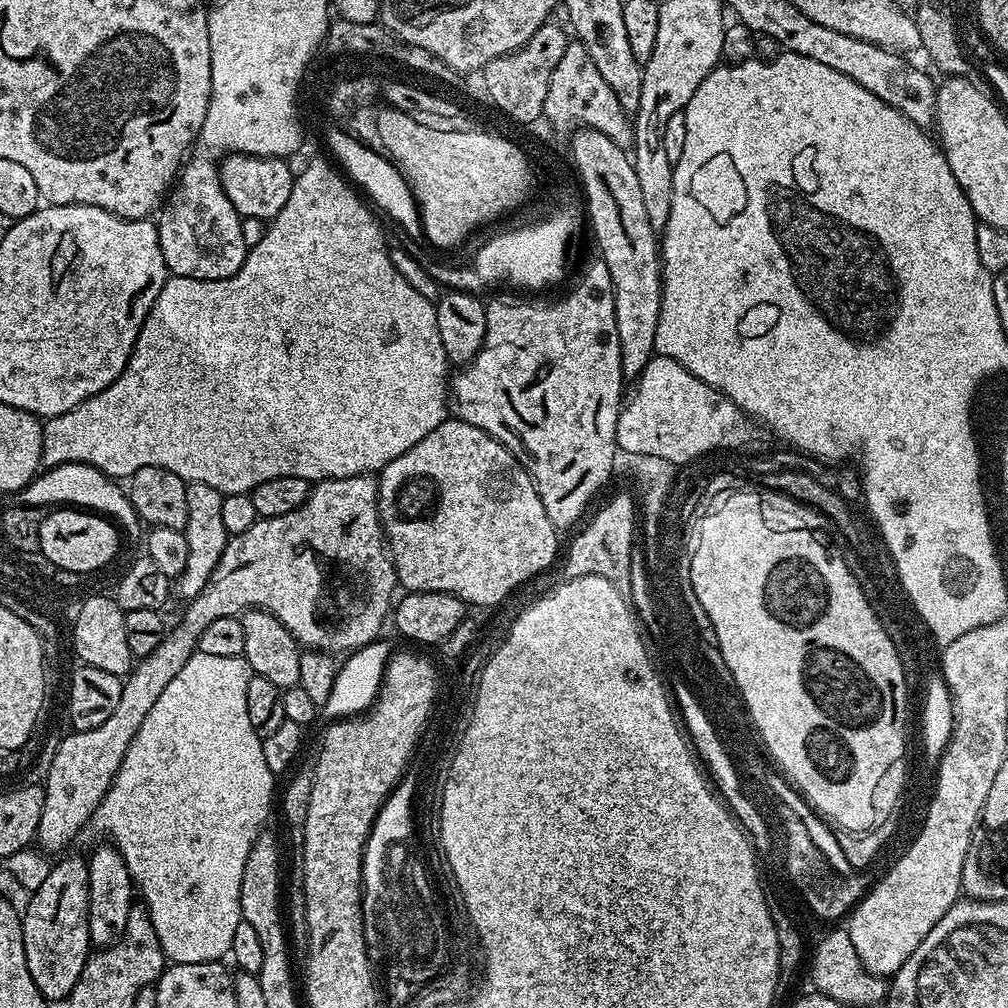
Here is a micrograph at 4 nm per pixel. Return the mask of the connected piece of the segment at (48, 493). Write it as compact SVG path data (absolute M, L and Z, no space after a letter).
M64 463L39 473L27 487L20 490L18 500L22 504L40 507L71 506L94 511L111 518L130 537L141 537L144 532L142 521L130 503L125 489L117 484L119 483L113 477L105 475L91 464Z

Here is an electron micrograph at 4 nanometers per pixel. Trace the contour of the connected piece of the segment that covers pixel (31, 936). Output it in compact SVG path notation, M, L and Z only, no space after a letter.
M65 855L58 864L53 863L48 869L46 878L38 890L27 897L28 905L22 908L22 942L26 950L26 966L30 970L30 978L34 978L34 986L49 1002L67 1001L68 996L78 986L78 978L86 966L93 947L90 926L88 925L88 861L84 856Z

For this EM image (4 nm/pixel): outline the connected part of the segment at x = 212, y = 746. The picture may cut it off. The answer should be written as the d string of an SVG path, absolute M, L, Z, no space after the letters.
M198 650L170 678L166 690L150 706L150 714L142 718L142 726L138 726L138 734L134 734L134 742L126 750L122 758L122 766L118 766L118 774L114 774L114 782L110 790L102 798L98 810L94 810L90 821L91 831L101 832L115 848L120 851L129 868L130 878L135 891L142 899L143 907L148 909L148 917L154 926L154 934L158 934L158 942L164 951L165 961L174 964L197 964L198 962L223 961L232 951L234 930L242 922L240 915L240 895L242 894L242 874L246 870L246 862L250 858L250 850L254 842L265 831L264 823L268 820L268 811L272 808L272 791L276 788L277 777L266 766L266 758L262 754L264 741L250 726L250 710L246 710L246 686L250 686L253 675L248 659L243 656L234 658L218 658L211 654L202 654Z

